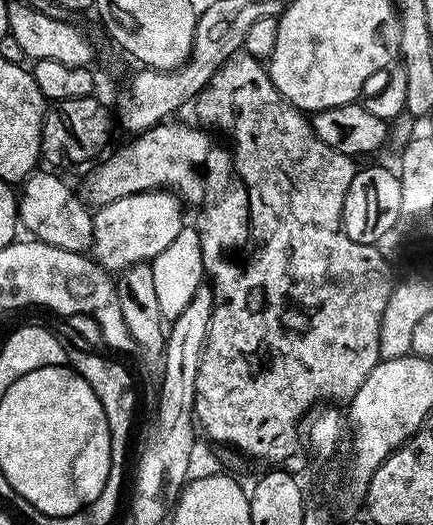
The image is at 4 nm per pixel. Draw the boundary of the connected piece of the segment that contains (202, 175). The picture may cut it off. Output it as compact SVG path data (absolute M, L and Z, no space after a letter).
M164 121L142 131L123 150L116 151L104 162L99 161L99 166L86 178L85 201L97 208L145 190L176 192L186 204L204 201L210 190L216 189L229 174L231 176L231 151L227 147L225 150L222 146L213 146L205 129L174 121Z

